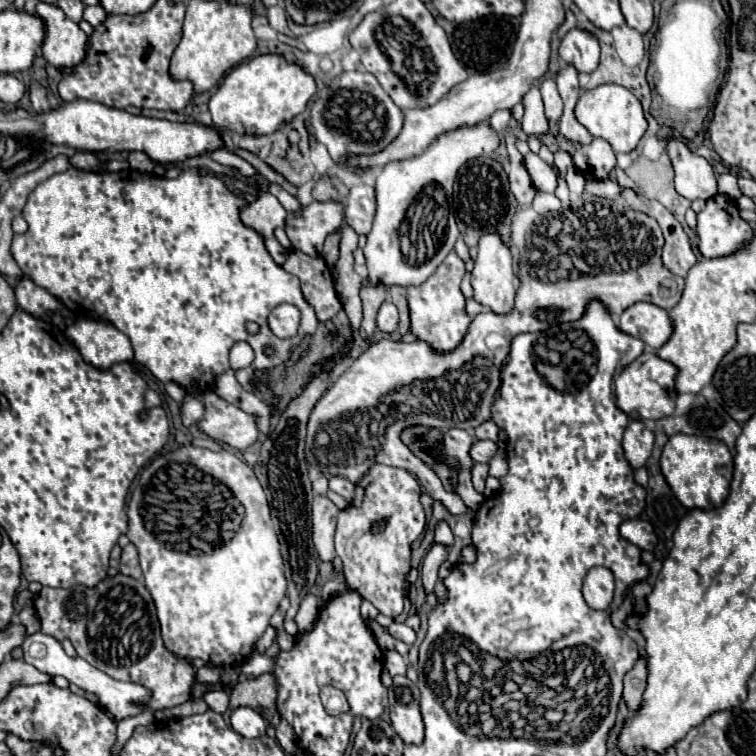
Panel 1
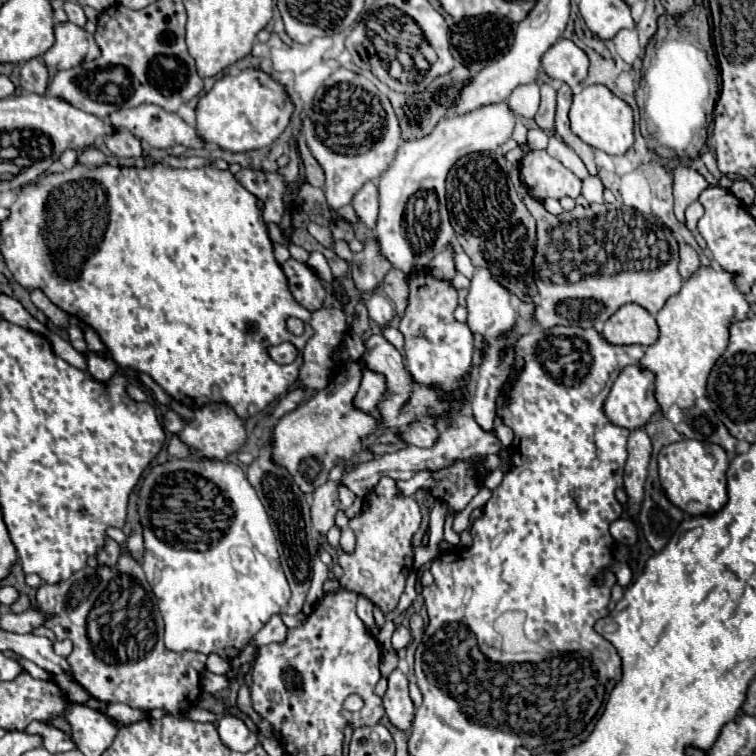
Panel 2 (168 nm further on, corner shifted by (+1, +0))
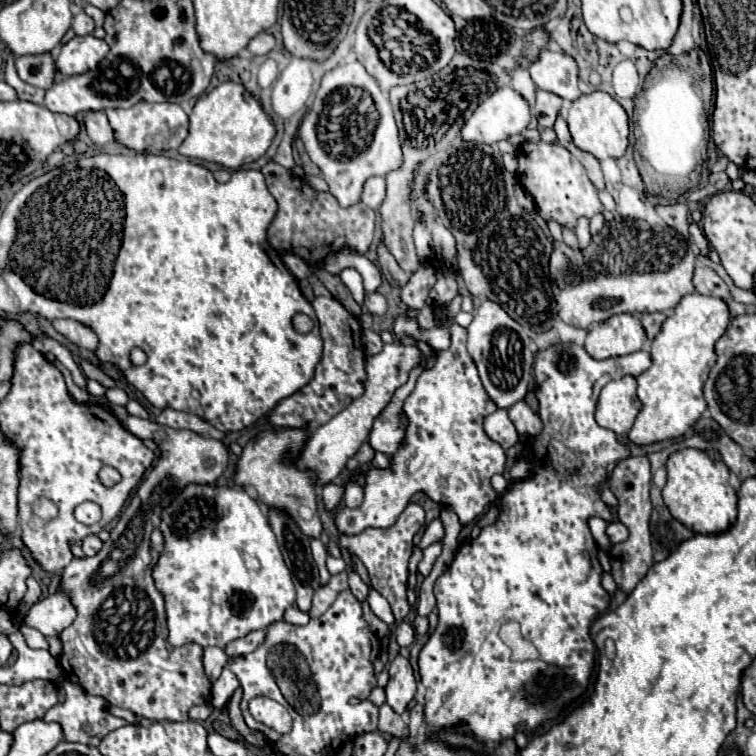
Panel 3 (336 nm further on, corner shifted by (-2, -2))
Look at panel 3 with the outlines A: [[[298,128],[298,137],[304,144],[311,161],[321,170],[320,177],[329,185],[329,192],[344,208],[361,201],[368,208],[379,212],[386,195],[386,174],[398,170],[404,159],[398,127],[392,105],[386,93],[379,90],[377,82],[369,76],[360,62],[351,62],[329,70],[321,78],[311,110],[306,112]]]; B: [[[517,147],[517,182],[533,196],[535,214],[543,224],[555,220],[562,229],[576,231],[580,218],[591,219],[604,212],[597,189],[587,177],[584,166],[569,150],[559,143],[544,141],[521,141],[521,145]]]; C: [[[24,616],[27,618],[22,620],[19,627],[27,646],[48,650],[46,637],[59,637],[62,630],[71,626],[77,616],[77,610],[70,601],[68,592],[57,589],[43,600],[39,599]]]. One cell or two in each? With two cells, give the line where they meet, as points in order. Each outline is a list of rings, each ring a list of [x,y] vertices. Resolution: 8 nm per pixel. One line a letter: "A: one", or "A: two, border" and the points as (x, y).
A: two, border (384, 177), (381, 175), (369, 177), (363, 183), (360, 195), (361, 200)
B: one
C: two, border (22, 623), (38, 629), (45, 637)

